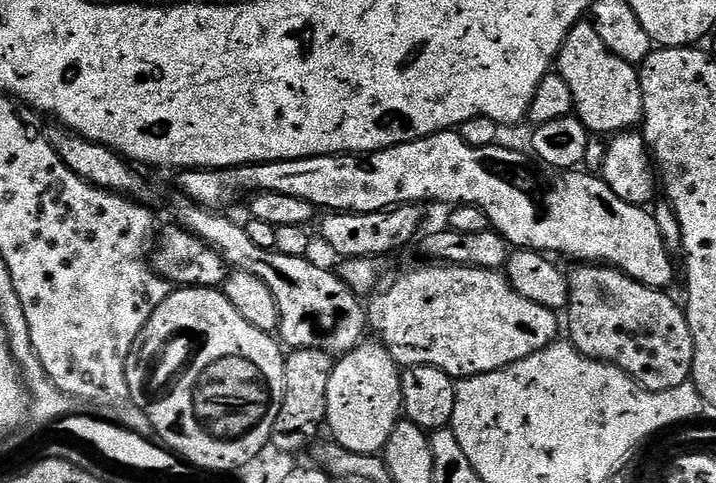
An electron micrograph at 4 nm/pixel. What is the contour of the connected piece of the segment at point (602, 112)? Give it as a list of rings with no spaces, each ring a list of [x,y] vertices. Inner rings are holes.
[[[590,22],[574,25],[564,39],[555,67],[574,94],[575,115],[592,134],[624,133],[635,129],[644,118],[644,95],[637,65],[622,62],[618,54],[606,50],[606,42],[598,38],[598,30]]]

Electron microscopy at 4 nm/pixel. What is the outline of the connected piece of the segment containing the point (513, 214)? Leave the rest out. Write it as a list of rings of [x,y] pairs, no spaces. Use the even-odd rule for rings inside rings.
[[[459,131],[436,132],[414,142],[383,148],[381,152],[345,154],[342,156],[311,156],[301,160],[275,160],[261,164],[240,164],[236,168],[193,168],[179,173],[183,195],[198,206],[213,210],[228,210],[239,196],[262,192],[277,192],[290,198],[302,198],[318,210],[334,212],[385,212],[400,204],[427,205],[427,200],[455,206],[478,206],[486,214],[491,231],[516,250],[531,250],[545,254],[565,252],[572,262],[595,262],[611,266],[648,288],[667,289],[672,280],[672,256],[664,245],[660,224],[647,207],[632,205],[614,194],[599,175],[587,170],[568,170],[543,192],[528,177],[524,156],[512,148],[500,148],[499,143],[475,148],[460,137]]]

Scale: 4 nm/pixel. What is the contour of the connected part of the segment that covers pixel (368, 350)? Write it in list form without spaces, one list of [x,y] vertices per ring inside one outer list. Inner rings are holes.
[[[362,342],[333,363],[330,386],[326,386],[326,428],[332,431],[331,439],[346,450],[375,456],[383,453],[396,421],[402,416],[402,368],[383,344],[368,343]]]

